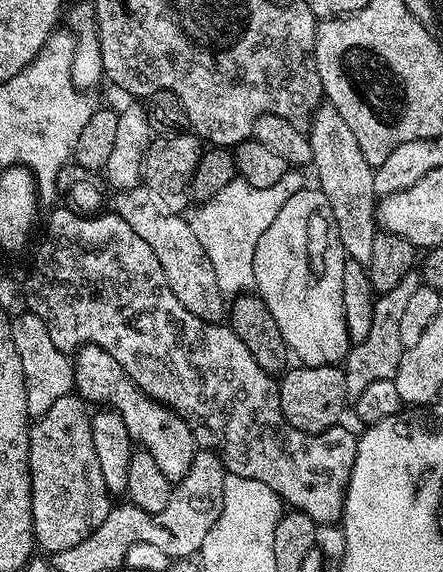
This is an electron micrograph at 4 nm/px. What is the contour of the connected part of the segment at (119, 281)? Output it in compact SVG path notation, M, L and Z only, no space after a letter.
M65 206L55 207L54 210L55 212L50 216L50 236L43 238L42 245L39 246L38 253L34 256L34 269L31 270L26 284L24 280L24 300L26 296L25 307L29 311L35 312L44 322L44 326L48 326L48 334L52 338L52 342L56 342L58 349L61 352L73 354L87 343L100 346L100 350L108 350L108 354L112 354L112 358L116 358L116 362L120 362L122 369L129 374L130 381L145 396L150 397L158 404L163 404L165 408L170 408L184 418L184 422L194 435L195 445L199 449L215 452L222 459L222 467L229 475L243 476L252 478L256 482L264 482L264 486L268 486L268 490L272 490L282 499L283 505L289 506L295 512L308 514L308 518L312 518L314 523L319 526L337 525L342 519L342 503L346 497L346 484L350 480L350 471L356 462L358 436L355 433L350 433L348 429L342 428L343 426L335 426L326 432L315 433L301 432L292 427L280 410L278 384L275 381L270 381L273 380L271 373L260 370L260 366L256 366L256 358L252 358L252 354L248 354L248 346L244 346L244 342L240 342L240 338L236 338L236 334L225 323L201 320L196 318L196 314L192 314L188 310L184 310L184 306L180 306L180 298L176 298L176 294L172 294L172 290L164 278L164 270L160 270L160 262L156 262L156 254L152 254L152 246L148 246L148 242L144 242L144 238L140 238L140 234L136 234L136 230L132 230L132 226L128 226L128 222L124 222L124 218L120 218L116 214L80 216Z

